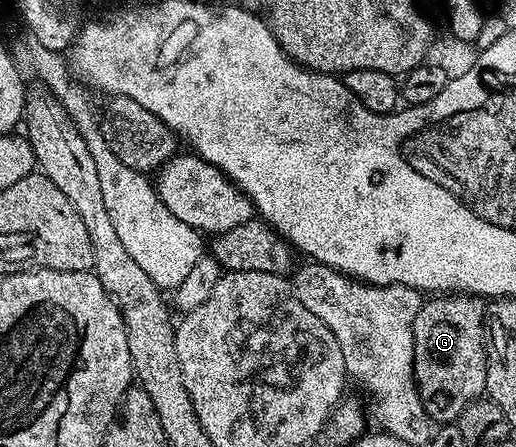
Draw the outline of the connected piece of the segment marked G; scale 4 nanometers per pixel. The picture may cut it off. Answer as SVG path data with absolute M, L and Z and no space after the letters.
M442 293L423 302L414 322L414 381L424 409L435 424L453 424L466 406L486 389L486 344L484 324L488 311L477 295Z

